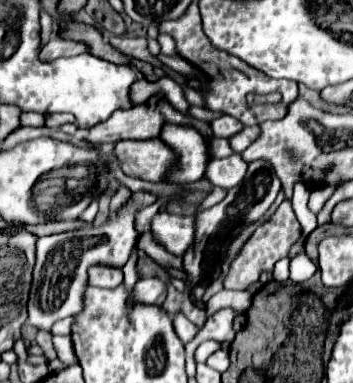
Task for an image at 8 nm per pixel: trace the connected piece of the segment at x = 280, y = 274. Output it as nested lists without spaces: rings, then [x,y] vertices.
[[[282,258],[282,260],[278,260],[276,264],[274,264],[274,270],[272,270],[273,279],[278,280],[278,282],[286,282],[289,279],[290,275],[290,258]]]

